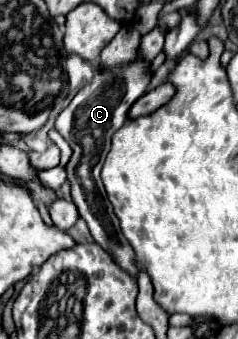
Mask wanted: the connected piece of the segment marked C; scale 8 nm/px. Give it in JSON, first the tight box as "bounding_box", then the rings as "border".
{"bounding_box":[55,60,151,278],"border":[[[133,60],[131,64],[127,64],[123,68],[113,68],[109,72],[101,72],[99,68],[95,68],[93,80],[89,84],[85,84],[77,92],[77,96],[57,116],[57,122],[55,122],[57,132],[73,148],[73,156],[71,156],[71,160],[65,166],[67,178],[71,182],[73,202],[75,202],[81,218],[87,222],[95,242],[107,254],[111,254],[111,258],[115,260],[115,264],[121,270],[125,270],[133,278],[137,278],[137,272],[139,272],[139,268],[135,264],[135,252],[133,252],[131,244],[127,242],[127,238],[123,236],[119,220],[117,220],[115,212],[113,212],[113,206],[111,206],[111,202],[109,202],[109,198],[107,198],[107,194],[103,190],[101,168],[103,168],[105,156],[107,156],[107,152],[111,148],[113,134],[125,124],[127,110],[145,92],[149,80],[151,80],[149,64],[145,64],[141,60]]]}

